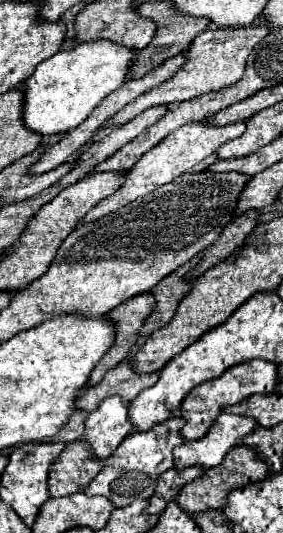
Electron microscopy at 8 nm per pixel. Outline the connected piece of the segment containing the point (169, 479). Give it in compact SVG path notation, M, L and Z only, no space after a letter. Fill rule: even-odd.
M187 467L187 469L169 469L167 473L163 473L163 477L159 479L159 485L157 485L157 491L153 493L151 501L149 501L149 507L147 509L165 509L167 503L171 499L177 499L179 491L195 481L197 477L201 477L205 473L203 467Z

